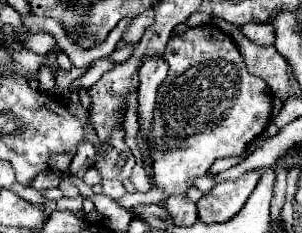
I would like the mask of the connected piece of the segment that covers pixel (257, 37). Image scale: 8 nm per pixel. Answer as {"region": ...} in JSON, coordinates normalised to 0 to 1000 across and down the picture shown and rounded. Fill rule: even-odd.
{"region":[[[811,103],[798,112],[798,137],[844,189],[904,189],[904,129],[884,103]]]}

